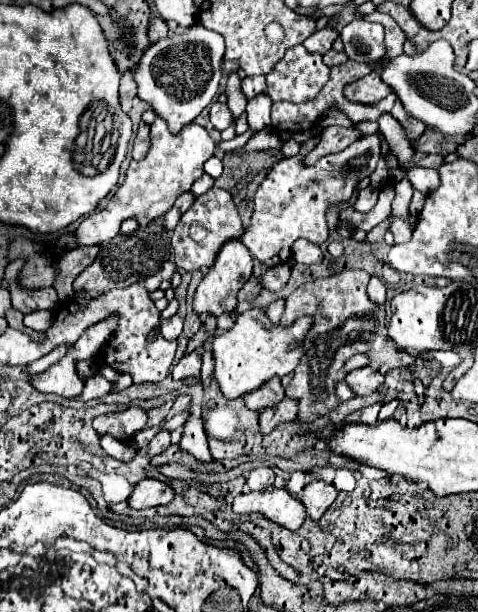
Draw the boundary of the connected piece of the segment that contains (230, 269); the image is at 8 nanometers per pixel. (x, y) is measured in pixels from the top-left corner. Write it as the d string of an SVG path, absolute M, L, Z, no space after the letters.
M233 239L233 243L225 243L225 247L221 247L221 255L217 255L217 263L209 269L209 273L203 277L203 281L195 291L193 313L195 315L211 313L215 317L221 313L233 313L237 307L237 293L251 275L253 275L253 257L249 255L249 249L239 239Z

